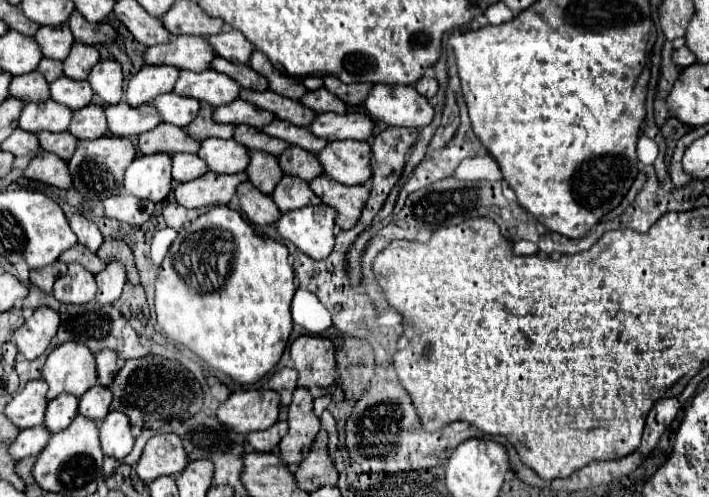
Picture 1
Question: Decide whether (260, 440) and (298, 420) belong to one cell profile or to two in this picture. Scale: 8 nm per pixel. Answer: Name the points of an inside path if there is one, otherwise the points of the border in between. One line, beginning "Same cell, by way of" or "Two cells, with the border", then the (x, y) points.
Two cells, with the border (277, 453), (279, 443), (281, 442), (281, 439), (287, 434), (288, 431), (287, 421)

